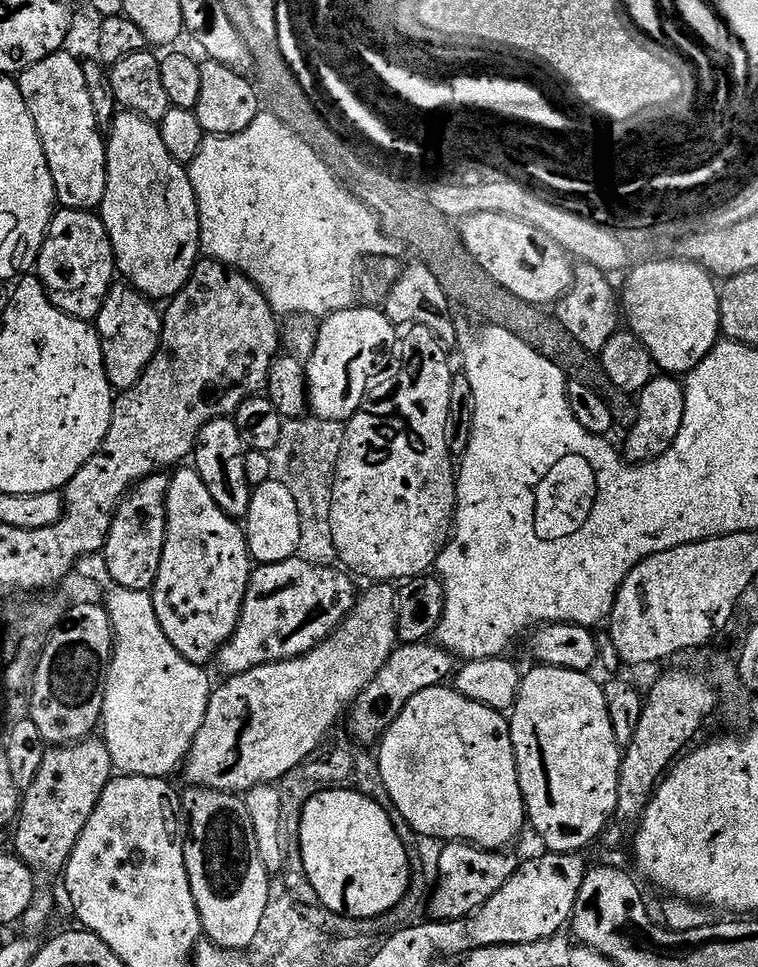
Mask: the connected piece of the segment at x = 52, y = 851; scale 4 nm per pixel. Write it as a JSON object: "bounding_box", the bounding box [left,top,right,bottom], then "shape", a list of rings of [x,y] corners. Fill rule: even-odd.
{"bounding_box":[14,739,113,870],"shape":[[[99,739],[49,747],[42,758],[42,766],[23,793],[14,824],[14,852],[18,859],[33,870],[63,869],[113,776],[111,756],[106,744]]]}

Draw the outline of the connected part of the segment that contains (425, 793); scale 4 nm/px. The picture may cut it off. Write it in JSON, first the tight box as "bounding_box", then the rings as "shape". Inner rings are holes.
{"bounding_box":[378,686,526,850],"shape":[[[444,686],[422,689],[405,702],[404,708],[389,723],[387,732],[384,733],[379,741],[380,758],[378,760],[378,772],[393,804],[391,804],[391,807],[394,810],[396,808],[398,813],[404,814],[405,820],[414,831],[421,832],[424,836],[437,836],[440,842],[465,841],[485,850],[503,850],[502,848],[506,847],[523,828],[526,828],[524,795],[520,785],[520,775],[518,774],[516,755],[512,745],[512,735],[508,729],[509,723],[507,721],[502,722],[501,720],[503,720],[501,713],[495,712],[484,704],[474,702],[469,696],[464,695],[463,691],[456,689],[455,692],[454,689],[444,688]]]}

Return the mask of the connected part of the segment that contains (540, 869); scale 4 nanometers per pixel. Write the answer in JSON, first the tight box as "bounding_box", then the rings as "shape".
{"bounding_box":[467,860,576,947],"shape":[[[526,860],[519,866],[518,872],[513,872],[504,881],[496,894],[484,903],[481,908],[467,918],[467,939],[473,947],[492,947],[496,944],[536,944],[539,941],[551,940],[559,935],[564,926],[573,919],[576,907],[576,895],[560,892],[561,881],[552,876],[546,864],[534,864]]]}

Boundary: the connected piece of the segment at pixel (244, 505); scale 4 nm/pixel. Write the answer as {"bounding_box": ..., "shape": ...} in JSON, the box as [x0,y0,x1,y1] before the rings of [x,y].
{"bounding_box":[195,418,252,520],"shape":[[[217,418],[205,425],[195,441],[195,452],[196,472],[201,476],[206,490],[210,490],[217,506],[232,519],[240,520],[247,517],[249,504],[252,501],[252,488],[244,465],[246,445],[235,419]]]}

